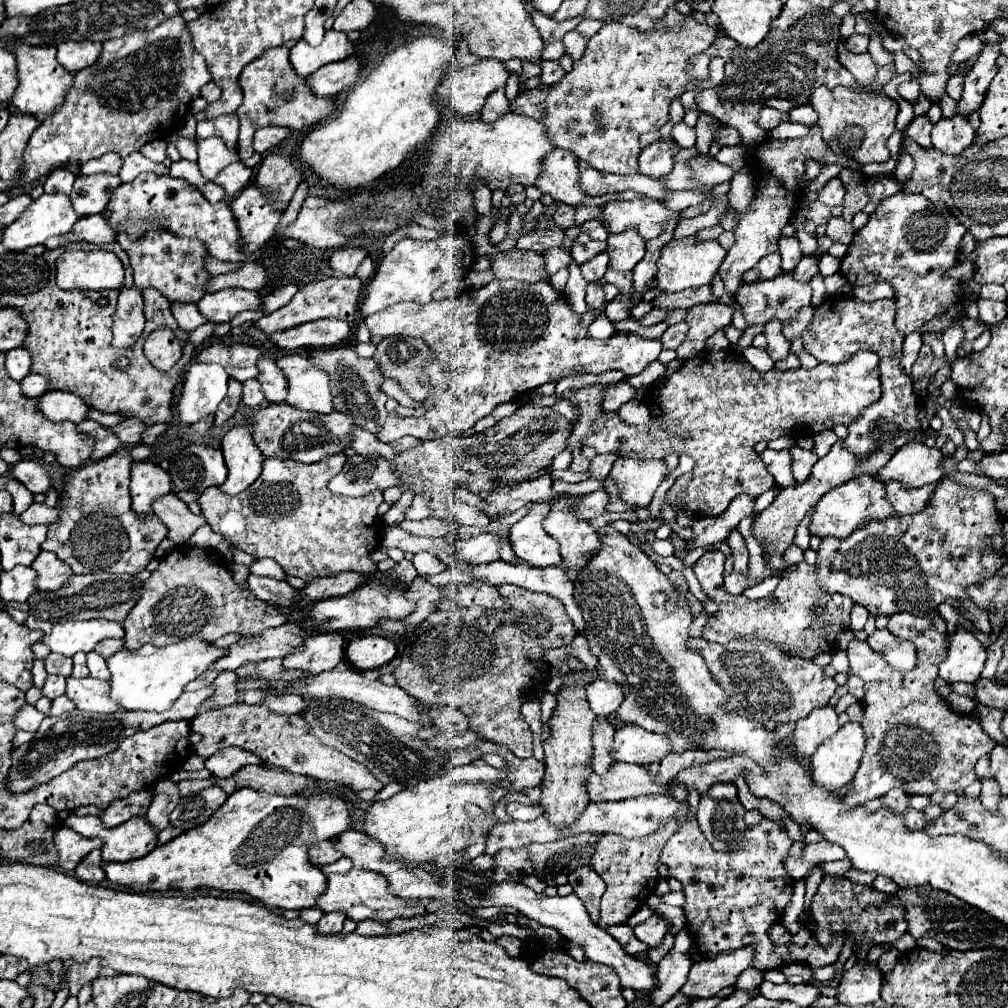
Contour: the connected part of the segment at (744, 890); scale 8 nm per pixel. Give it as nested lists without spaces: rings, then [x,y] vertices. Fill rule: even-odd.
[[[687,805],[687,821],[679,823],[679,831],[665,845],[661,861],[669,867],[669,875],[683,883],[687,931],[693,937],[703,957],[717,957],[727,949],[741,949],[751,945],[755,959],[753,967],[759,971],[779,969],[789,963],[803,963],[809,967],[827,967],[839,959],[845,937],[835,937],[829,947],[819,945],[813,937],[805,945],[787,943],[777,947],[769,939],[769,929],[779,921],[793,895],[793,881],[785,869],[785,859],[791,839],[783,823],[761,819],[757,825],[747,827],[743,847],[735,853],[713,851],[707,837],[701,833],[695,811]]]

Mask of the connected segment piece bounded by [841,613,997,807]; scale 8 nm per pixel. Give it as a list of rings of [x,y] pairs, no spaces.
[[[897,613],[897,615],[889,617],[887,629],[901,639],[913,641],[913,645],[917,647],[917,667],[909,673],[899,673],[885,663],[883,655],[879,655],[877,651],[867,647],[865,641],[853,639],[849,643],[847,655],[849,655],[849,663],[851,663],[851,673],[857,675],[859,679],[863,679],[863,683],[865,683],[865,699],[863,699],[865,701],[865,719],[863,719],[861,727],[865,731],[867,745],[865,745],[861,765],[851,783],[853,787],[843,789],[843,793],[841,793],[847,807],[859,807],[869,799],[883,797],[893,787],[901,787],[907,795],[933,795],[935,791],[965,789],[967,785],[971,785],[977,779],[977,775],[973,773],[977,759],[985,753],[991,753],[993,745],[997,745],[981,729],[979,721],[973,715],[959,715],[959,713],[951,711],[947,707],[947,703],[943,701],[943,697],[937,695],[937,691],[933,687],[933,683],[939,675],[939,663],[947,655],[945,619],[941,615],[937,615],[935,619],[929,619],[929,617],[917,617],[911,613]]]

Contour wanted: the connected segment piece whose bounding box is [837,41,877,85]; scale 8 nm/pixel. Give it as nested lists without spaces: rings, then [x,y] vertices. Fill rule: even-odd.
[[[845,41],[837,43],[837,51],[839,51],[839,61],[841,65],[845,65],[845,69],[849,69],[853,73],[853,77],[857,79],[857,83],[861,85],[871,85],[875,79],[875,69],[877,65],[871,61],[869,53],[863,55],[855,55],[845,47]]]

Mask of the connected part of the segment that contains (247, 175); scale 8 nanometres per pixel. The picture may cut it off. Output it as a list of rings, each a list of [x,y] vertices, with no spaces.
[[[235,161],[233,165],[227,165],[213,181],[221,185],[229,197],[235,197],[251,181],[251,175],[253,175],[251,167],[243,165],[241,161]]]

